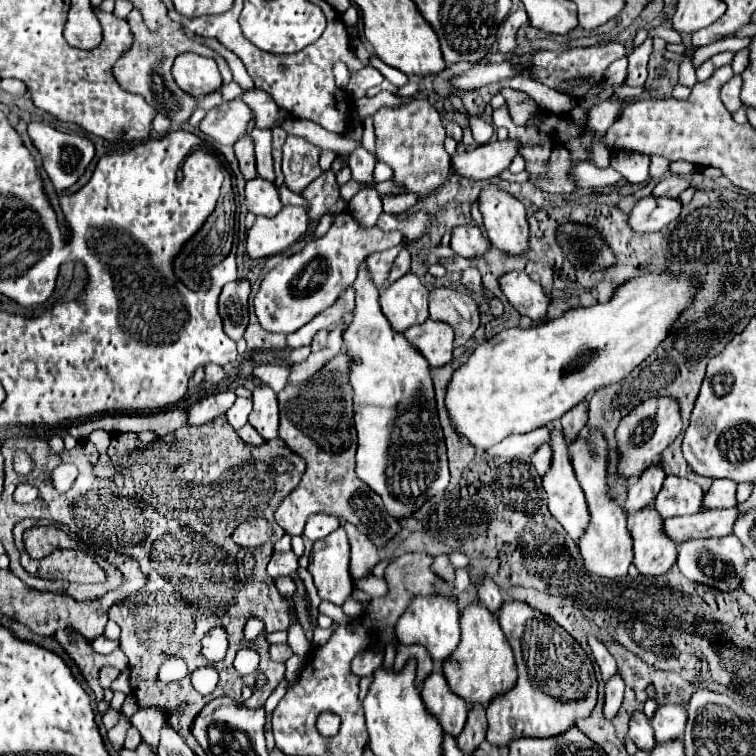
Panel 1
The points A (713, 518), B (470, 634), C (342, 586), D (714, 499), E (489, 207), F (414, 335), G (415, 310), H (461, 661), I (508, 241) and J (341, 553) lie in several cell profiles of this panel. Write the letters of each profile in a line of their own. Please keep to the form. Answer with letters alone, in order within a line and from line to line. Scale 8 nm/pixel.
A
B H
C J
D
E I
F
G

